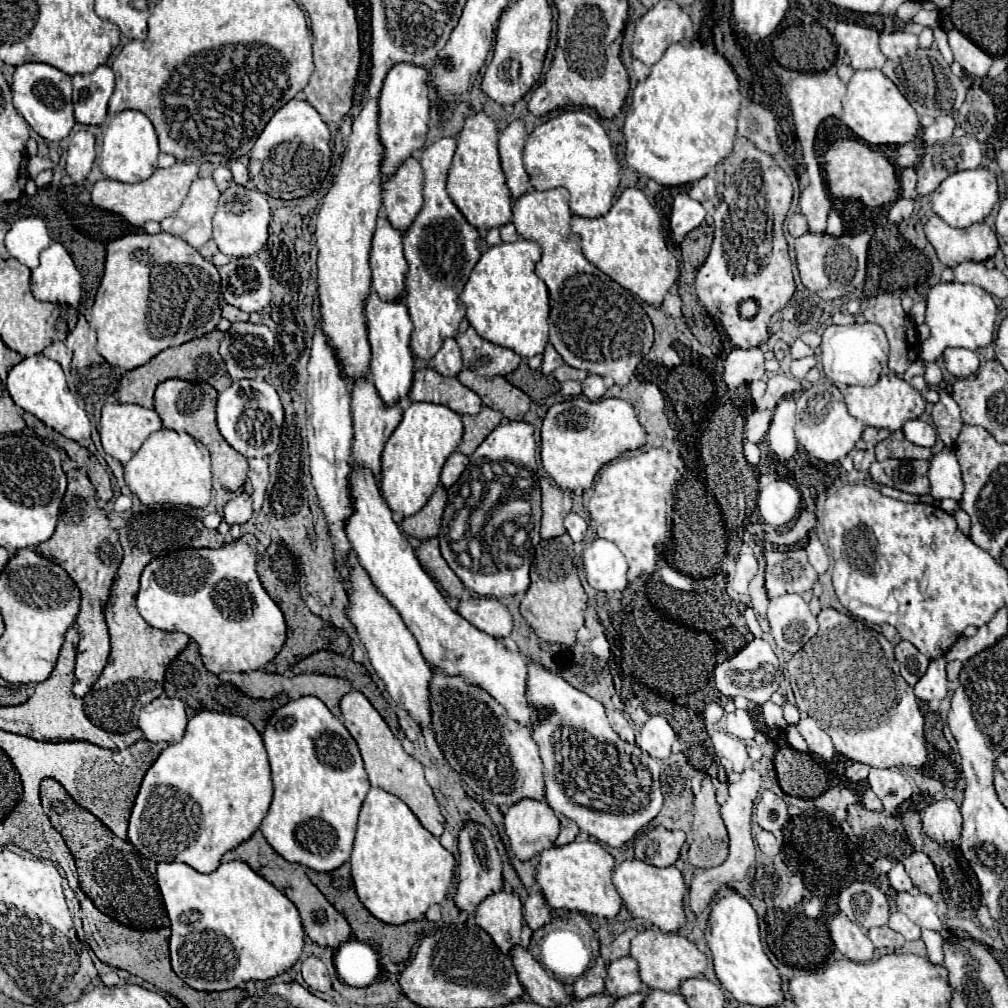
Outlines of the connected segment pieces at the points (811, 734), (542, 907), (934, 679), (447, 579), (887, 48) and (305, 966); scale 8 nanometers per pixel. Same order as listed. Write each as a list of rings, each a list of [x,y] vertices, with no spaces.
[[[810,717],[800,719],[800,723],[798,723],[796,727],[798,727],[800,735],[806,739],[808,749],[810,749],[812,753],[820,755],[820,757],[826,759],[826,761],[830,761],[830,759],[834,757],[834,751],[836,751],[836,749],[834,749],[834,745],[832,745],[830,735],[828,735],[826,731],[822,731],[822,729],[816,725],[814,719],[810,719]]]
[[[540,889],[532,891],[530,897],[524,901],[524,919],[532,931],[550,921],[550,907]]]
[[[938,657],[930,661],[928,671],[920,677],[920,681],[914,685],[914,693],[922,701],[932,699],[944,699],[948,693],[948,681],[946,681],[946,657]]]
[[[426,539],[426,541],[422,541],[422,545],[416,551],[416,555],[418,555],[418,561],[422,563],[422,567],[432,575],[432,579],[436,583],[440,583],[440,587],[446,591],[448,597],[462,597],[464,585],[456,577],[456,573],[448,567],[448,563],[444,561],[444,557],[440,555],[438,539]]]
[[[896,31],[890,35],[880,35],[880,49],[888,59],[904,57],[918,49],[918,37],[906,31]]]
[[[308,957],[302,963],[302,977],[314,991],[330,991],[332,989],[326,965],[318,957]]]

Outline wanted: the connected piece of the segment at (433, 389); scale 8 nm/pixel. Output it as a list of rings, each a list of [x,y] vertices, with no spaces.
[[[422,367],[414,373],[410,399],[440,403],[450,407],[458,415],[478,415],[482,409],[482,401],[474,391],[464,387],[456,377],[438,375],[438,371],[434,371],[432,367]]]

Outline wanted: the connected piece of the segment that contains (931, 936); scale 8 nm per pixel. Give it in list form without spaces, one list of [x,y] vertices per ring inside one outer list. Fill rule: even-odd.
[[[922,929],[922,939],[924,939],[926,949],[928,949],[928,959],[930,959],[932,963],[942,963],[942,961],[944,961],[944,953],[942,953],[944,937],[938,935],[936,931]]]

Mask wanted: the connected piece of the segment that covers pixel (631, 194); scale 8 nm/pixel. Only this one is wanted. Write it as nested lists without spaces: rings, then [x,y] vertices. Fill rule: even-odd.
[[[626,189],[604,217],[586,219],[574,215],[570,221],[572,237],[580,243],[584,257],[604,271],[618,285],[638,295],[650,305],[660,305],[680,275],[679,262],[668,251],[662,223],[650,201],[640,189]]]

